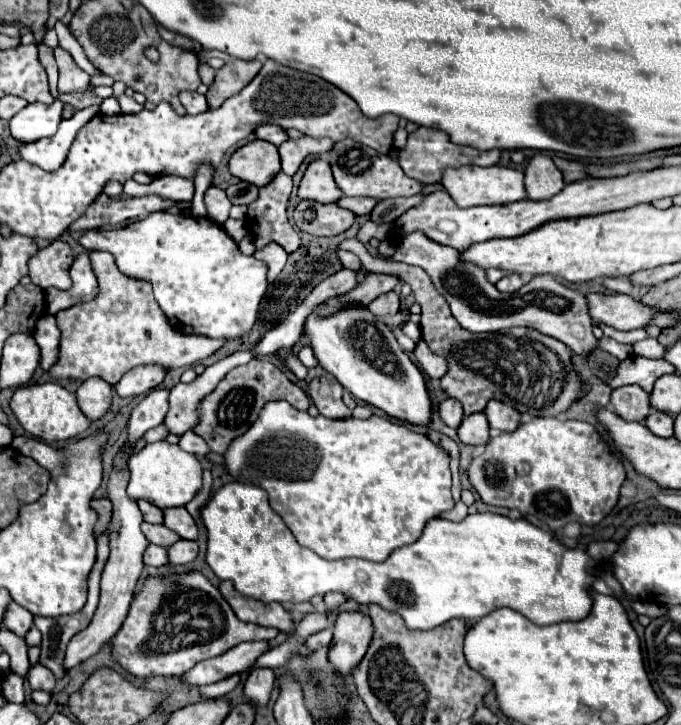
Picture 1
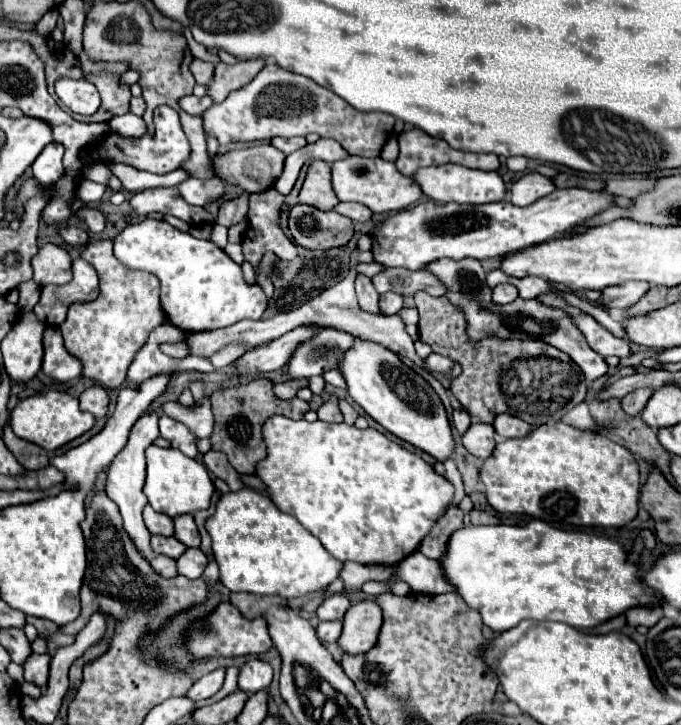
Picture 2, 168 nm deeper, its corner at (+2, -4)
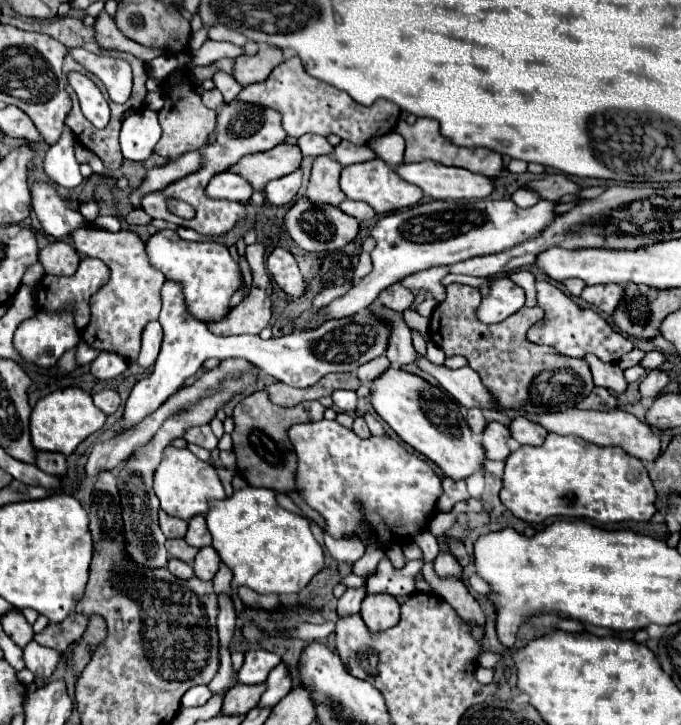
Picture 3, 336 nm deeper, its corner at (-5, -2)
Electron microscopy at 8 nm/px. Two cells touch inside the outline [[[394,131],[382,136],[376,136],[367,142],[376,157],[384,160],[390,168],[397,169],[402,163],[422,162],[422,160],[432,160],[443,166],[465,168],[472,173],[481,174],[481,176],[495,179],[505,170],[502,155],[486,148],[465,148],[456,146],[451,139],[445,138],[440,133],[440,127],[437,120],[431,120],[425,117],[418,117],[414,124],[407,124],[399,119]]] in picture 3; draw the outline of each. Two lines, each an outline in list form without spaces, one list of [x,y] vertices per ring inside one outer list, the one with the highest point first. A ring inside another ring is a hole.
[[[418,117],[414,124],[407,124],[399,119],[394,131],[404,137],[405,153],[403,163],[422,162],[422,160],[432,160],[443,166],[465,168],[472,173],[481,174],[481,176],[495,179],[505,170],[502,155],[486,148],[465,148],[456,146],[451,139],[445,138],[440,133],[440,127],[437,120],[431,120],[425,117]]]
[[[395,131],[372,138],[367,142],[367,146],[370,146],[376,157],[384,160],[390,168],[396,170],[398,165],[403,163],[405,140]]]

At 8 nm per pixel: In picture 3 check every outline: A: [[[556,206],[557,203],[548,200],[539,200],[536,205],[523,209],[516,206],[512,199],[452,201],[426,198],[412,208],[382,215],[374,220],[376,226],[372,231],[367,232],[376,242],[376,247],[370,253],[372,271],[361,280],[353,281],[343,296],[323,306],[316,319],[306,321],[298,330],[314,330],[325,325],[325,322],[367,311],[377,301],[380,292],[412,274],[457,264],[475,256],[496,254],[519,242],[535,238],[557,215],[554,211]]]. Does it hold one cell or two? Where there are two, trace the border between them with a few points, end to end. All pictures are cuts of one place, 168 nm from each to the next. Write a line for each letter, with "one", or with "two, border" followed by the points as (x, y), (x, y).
A: one

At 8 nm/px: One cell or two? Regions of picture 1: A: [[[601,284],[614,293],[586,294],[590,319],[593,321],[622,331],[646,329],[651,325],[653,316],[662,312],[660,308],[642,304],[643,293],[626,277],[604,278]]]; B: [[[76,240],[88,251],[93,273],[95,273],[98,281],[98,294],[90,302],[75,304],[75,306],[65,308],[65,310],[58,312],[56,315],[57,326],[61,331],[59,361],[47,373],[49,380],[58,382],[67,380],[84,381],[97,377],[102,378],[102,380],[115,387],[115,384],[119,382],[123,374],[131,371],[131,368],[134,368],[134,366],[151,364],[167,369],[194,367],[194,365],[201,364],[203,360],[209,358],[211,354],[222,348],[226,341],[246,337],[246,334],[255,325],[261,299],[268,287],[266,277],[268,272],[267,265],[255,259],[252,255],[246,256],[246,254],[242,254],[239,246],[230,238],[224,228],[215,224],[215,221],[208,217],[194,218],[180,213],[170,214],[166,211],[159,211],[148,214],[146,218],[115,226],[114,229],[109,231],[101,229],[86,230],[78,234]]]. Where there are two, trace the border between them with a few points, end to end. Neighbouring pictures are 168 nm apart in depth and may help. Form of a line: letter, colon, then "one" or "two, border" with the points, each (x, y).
A: two, border (614, 293), (625, 293), (639, 301)
B: two, border (88, 251), (107, 251), (123, 273), (146, 279), (154, 299), (174, 329), (226, 340)

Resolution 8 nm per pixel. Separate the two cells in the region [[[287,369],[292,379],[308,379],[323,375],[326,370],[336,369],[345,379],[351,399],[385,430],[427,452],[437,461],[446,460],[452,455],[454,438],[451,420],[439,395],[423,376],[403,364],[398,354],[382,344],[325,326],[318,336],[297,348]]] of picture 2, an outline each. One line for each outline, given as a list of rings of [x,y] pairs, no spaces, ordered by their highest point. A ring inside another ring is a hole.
[[[325,326],[318,336],[301,344],[287,365],[292,379],[323,375],[326,370],[337,369],[342,352],[350,348],[353,335]]]
[[[354,337],[350,348],[342,352],[336,371],[345,379],[351,399],[385,430],[427,452],[437,461],[450,458],[454,438],[446,409],[429,382],[413,368],[403,364],[398,354],[378,342]]]

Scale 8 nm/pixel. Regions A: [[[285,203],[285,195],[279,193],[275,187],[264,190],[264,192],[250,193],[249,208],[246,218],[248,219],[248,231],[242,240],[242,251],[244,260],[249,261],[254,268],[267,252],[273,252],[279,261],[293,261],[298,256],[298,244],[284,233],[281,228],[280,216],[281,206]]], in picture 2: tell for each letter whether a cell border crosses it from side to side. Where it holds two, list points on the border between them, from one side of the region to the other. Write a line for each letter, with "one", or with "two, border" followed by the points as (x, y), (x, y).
A: one

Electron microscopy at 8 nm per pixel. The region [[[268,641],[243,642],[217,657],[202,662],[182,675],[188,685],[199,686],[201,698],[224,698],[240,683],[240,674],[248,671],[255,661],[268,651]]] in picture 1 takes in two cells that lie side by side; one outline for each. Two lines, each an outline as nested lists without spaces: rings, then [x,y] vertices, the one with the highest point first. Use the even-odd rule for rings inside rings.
[[[268,641],[243,642],[217,657],[202,662],[182,675],[181,680],[188,685],[203,687],[226,680],[234,674],[248,671],[255,661],[268,651]]]
[[[234,674],[226,678],[226,680],[200,687],[201,698],[205,700],[224,698],[226,694],[238,686],[240,679],[240,675]]]

